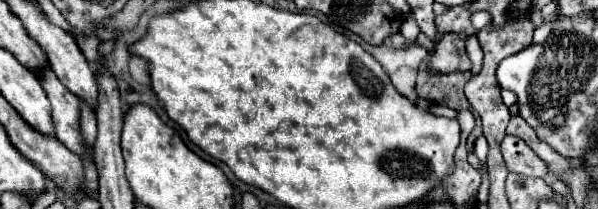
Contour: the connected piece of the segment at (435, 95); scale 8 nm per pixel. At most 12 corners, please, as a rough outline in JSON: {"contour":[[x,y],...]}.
{"contour":[[418,69],[418,99],[468,107],[464,85],[470,73],[430,75]]}

